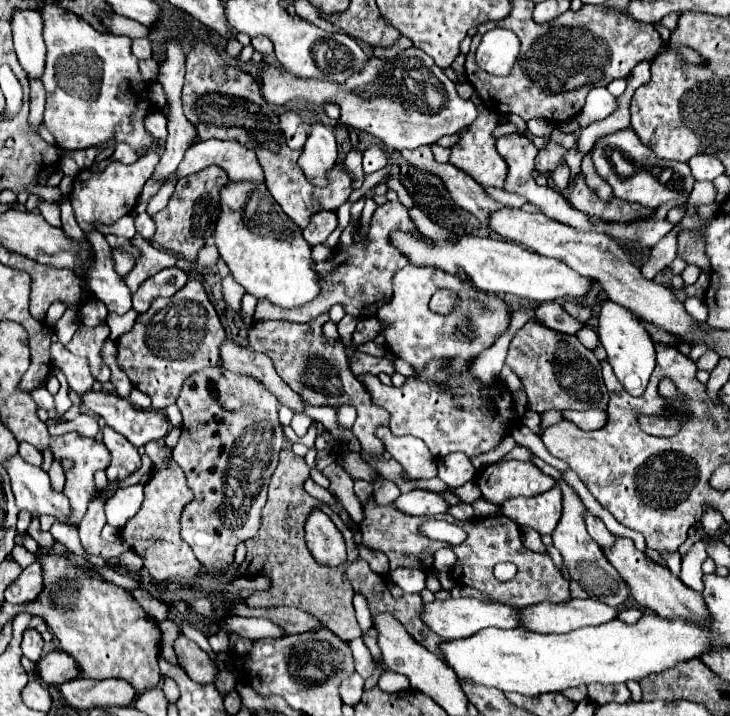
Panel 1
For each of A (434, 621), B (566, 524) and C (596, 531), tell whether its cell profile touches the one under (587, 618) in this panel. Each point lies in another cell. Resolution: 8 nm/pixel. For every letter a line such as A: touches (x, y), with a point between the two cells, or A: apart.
A: touches (520, 616)
B: touches (602, 601)
C: apart

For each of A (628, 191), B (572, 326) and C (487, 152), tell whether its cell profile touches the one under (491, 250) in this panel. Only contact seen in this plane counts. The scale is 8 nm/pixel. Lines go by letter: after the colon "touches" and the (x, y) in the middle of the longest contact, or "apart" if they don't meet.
A: apart
B: touches (548, 301)
C: apart

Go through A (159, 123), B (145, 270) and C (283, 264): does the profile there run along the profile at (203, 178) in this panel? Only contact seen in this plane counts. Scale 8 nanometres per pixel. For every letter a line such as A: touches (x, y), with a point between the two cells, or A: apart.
A: apart
B: touches (164, 250)
C: touches (218, 207)

